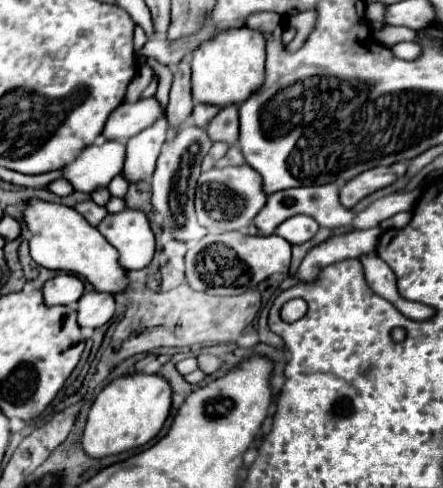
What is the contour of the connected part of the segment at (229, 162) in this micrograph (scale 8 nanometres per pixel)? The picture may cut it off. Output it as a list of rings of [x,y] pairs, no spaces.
[[[231,146],[227,150],[227,154],[215,164],[217,168],[225,168],[225,166],[241,166],[245,160],[243,160],[243,154],[241,154],[241,148],[239,146]]]

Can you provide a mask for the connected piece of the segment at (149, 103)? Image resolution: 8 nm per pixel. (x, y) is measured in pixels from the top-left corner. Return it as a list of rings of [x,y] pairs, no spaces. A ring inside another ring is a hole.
[[[155,98],[137,100],[135,104],[121,104],[109,116],[101,136],[105,140],[127,142],[131,136],[151,126],[159,116],[163,116],[163,108]]]

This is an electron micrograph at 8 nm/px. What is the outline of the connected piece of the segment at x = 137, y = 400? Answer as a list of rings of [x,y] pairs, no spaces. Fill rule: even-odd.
[[[129,374],[113,380],[95,398],[83,432],[83,450],[89,458],[105,458],[139,448],[163,428],[171,408],[171,386],[155,374]]]

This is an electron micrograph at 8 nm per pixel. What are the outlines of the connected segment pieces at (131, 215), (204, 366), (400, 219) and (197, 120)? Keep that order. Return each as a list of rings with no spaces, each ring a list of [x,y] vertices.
[[[125,208],[119,214],[107,214],[97,230],[119,250],[119,262],[125,270],[141,270],[151,262],[155,236],[141,210]]]
[[[199,354],[197,362],[199,362],[199,370],[203,370],[205,374],[213,374],[221,366],[221,358],[209,356],[209,354]]]
[[[411,211],[399,212],[399,214],[395,214],[395,216],[384,220],[380,224],[380,227],[383,231],[388,229],[401,229],[403,226],[409,224],[409,220],[411,220]]]
[[[195,106],[193,114],[191,114],[191,120],[193,120],[195,126],[207,126],[217,112],[219,110],[213,110],[211,106]]]

